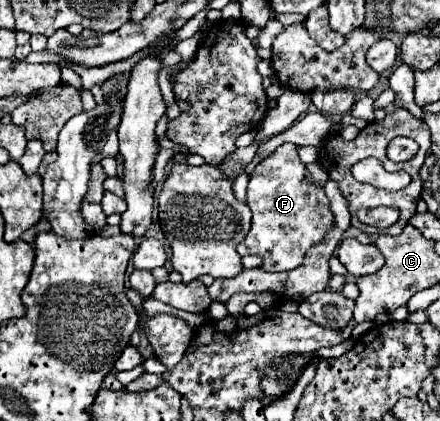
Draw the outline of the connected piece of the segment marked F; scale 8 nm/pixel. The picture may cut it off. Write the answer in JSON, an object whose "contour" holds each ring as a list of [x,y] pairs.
{"contour":[[[287,142],[279,146],[269,158],[257,164],[247,186],[247,204],[253,212],[253,222],[237,246],[239,254],[255,254],[263,260],[265,272],[287,272],[303,262],[305,252],[325,240],[335,226],[329,198],[321,184],[307,180],[307,166],[297,154],[297,146]]]}

